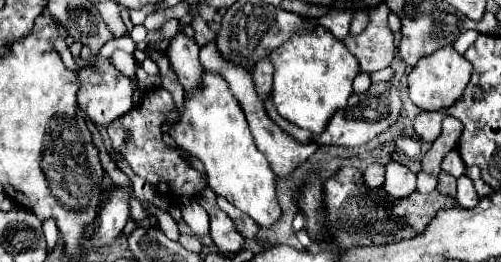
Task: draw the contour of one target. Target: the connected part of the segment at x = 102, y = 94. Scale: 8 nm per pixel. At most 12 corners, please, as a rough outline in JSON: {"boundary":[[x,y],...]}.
{"boundary":[[108,58],[80,68],[80,110],[108,126],[132,106],[132,80]]}

